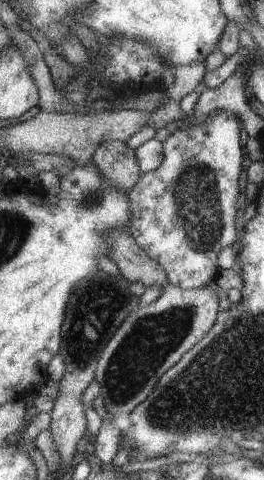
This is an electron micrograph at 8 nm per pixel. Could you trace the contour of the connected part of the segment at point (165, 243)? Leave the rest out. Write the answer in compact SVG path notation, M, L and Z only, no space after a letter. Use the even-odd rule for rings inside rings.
M220 109L211 112L204 118L202 123L192 125L192 127L183 127L170 132L170 135L163 141L163 160L158 169L149 171L148 173L141 173L136 187L128 193L130 199L130 225L128 225L129 233L134 237L138 247L145 251L145 254L151 259L160 264L160 267L166 272L169 283L178 285L181 289L203 288L211 282L215 281L216 275L219 273L218 255L224 247L234 246L236 237L238 237L238 229L236 229L236 213L240 203L240 188L238 181L240 181L240 173L242 173L242 163L244 163L244 146L240 141L240 121L230 111Z

